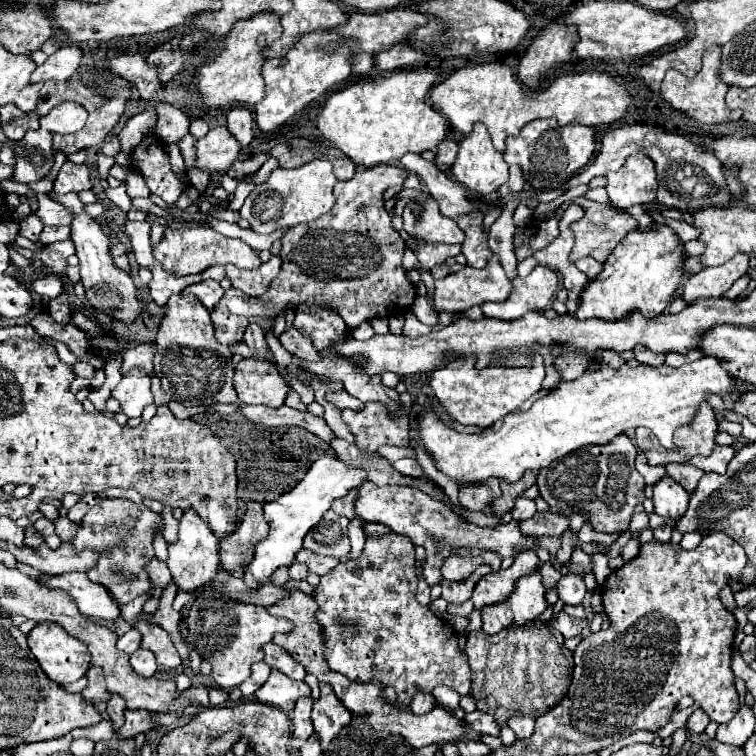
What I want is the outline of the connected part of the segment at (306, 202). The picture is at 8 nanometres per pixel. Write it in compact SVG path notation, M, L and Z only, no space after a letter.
M313 159L297 169L275 169L267 183L257 185L245 205L241 207L241 217L251 223L251 229L257 233L271 233L277 227L295 227L299 223L315 221L317 217L329 213L335 205L333 185L337 183L333 175L331 161L327 159Z

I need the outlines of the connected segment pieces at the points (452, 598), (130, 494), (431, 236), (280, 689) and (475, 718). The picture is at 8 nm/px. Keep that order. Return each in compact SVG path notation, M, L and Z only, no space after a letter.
M479 565L467 579L463 579L463 581L447 581L447 579L443 579L441 581L441 585L443 585L443 599L447 601L447 603L463 603L463 601L467 601L469 597L471 597L471 593L473 593L473 587L475 587L475 583L483 577L483 575L487 575L487 573L491 573L493 569L489 567L489 565Z
M111 488L107 489L101 493L98 493L99 497L104 498L126 498L131 500L137 505L143 503L143 497L133 489L121 489L121 488Z
M427 195L425 201L411 201L403 211L403 227L409 235L415 235L431 243L463 243L463 231L453 219L439 213L437 201Z
M271 669L269 679L255 693L255 697L261 703L275 705L277 709L283 709L285 713L291 713L291 709L299 697L309 697L309 695L311 695L311 689L305 681L295 681L275 669Z
M473 711L473 713L467 713L465 715L465 721L471 725L473 731L477 731L479 735L493 735L493 737L499 737L501 729L499 725L495 723L495 719L489 715L489 713L481 713L481 711Z

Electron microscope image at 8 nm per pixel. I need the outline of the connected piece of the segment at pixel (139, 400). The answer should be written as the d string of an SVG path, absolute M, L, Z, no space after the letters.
M135 368L123 375L112 396L121 403L121 411L127 417L141 417L143 407L153 403L151 378L143 370Z

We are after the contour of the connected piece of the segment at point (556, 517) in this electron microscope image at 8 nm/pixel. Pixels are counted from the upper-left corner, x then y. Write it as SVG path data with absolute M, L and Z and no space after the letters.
M537 511L531 519L521 521L521 529L523 533L531 533L531 535L559 535L569 529L569 519L561 513Z

